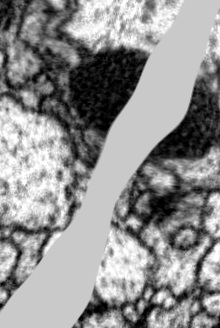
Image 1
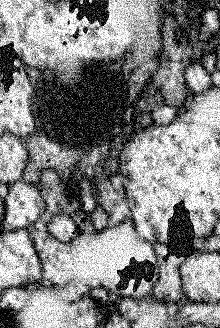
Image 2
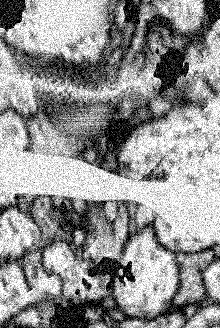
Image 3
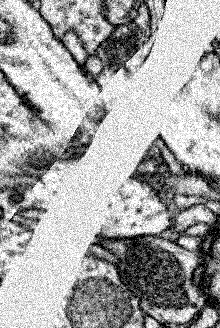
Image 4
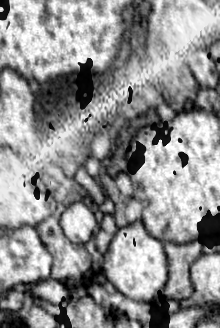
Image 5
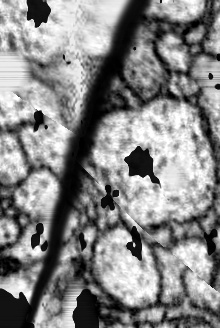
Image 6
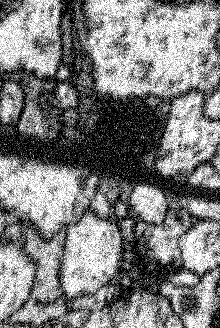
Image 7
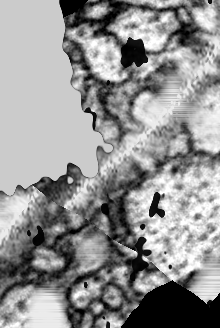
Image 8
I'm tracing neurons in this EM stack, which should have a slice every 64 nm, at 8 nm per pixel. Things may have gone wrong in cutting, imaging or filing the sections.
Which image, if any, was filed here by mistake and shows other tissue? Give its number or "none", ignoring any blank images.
4

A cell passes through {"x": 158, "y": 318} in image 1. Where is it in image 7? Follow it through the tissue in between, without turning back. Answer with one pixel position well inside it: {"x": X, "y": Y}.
{"x": 137, "y": 314}

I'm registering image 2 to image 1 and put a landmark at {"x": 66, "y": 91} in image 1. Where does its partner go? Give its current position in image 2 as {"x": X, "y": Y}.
{"x": 126, "y": 105}

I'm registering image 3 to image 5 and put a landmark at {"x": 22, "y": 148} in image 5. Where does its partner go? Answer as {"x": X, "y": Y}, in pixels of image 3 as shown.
{"x": 26, "y": 113}

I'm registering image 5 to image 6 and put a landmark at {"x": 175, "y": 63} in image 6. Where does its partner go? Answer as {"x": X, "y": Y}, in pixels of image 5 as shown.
{"x": 206, "y": 78}

